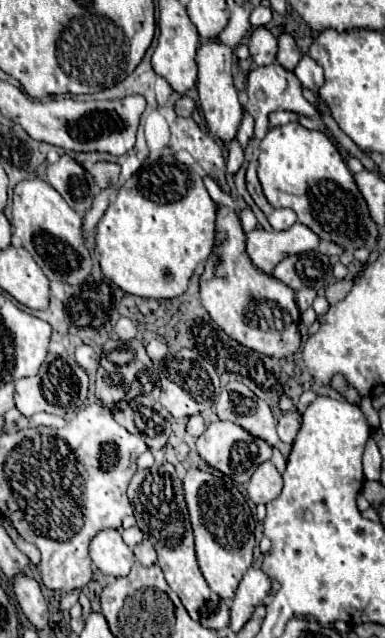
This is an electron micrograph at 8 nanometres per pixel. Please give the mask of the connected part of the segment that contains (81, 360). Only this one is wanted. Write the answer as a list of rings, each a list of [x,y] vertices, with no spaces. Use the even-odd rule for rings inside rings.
[[[80,345],[76,349],[76,361],[88,373],[94,373],[98,369],[98,355],[96,355],[96,351],[90,345]]]

